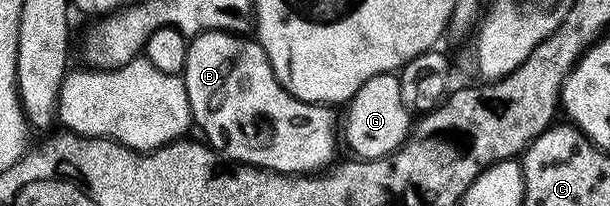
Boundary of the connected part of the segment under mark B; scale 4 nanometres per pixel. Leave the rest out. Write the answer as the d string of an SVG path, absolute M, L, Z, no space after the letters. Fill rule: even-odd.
M229 31L200 32L189 39L183 78L196 130L198 127L205 134L204 142L222 160L237 165L264 167L267 171L279 171L282 175L308 175L324 172L338 158L339 119L333 116L334 108L305 103L287 93L275 77L275 69L271 69L271 61L256 38Z

